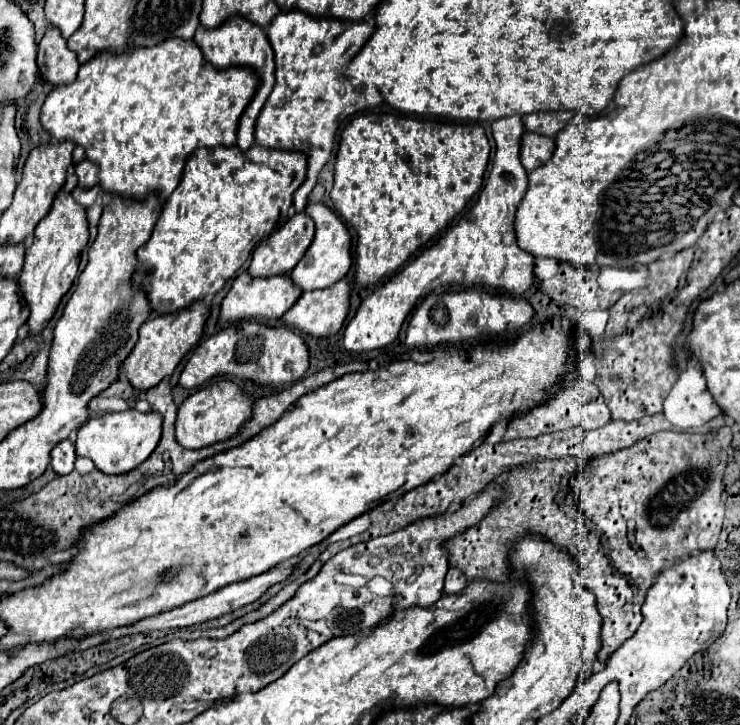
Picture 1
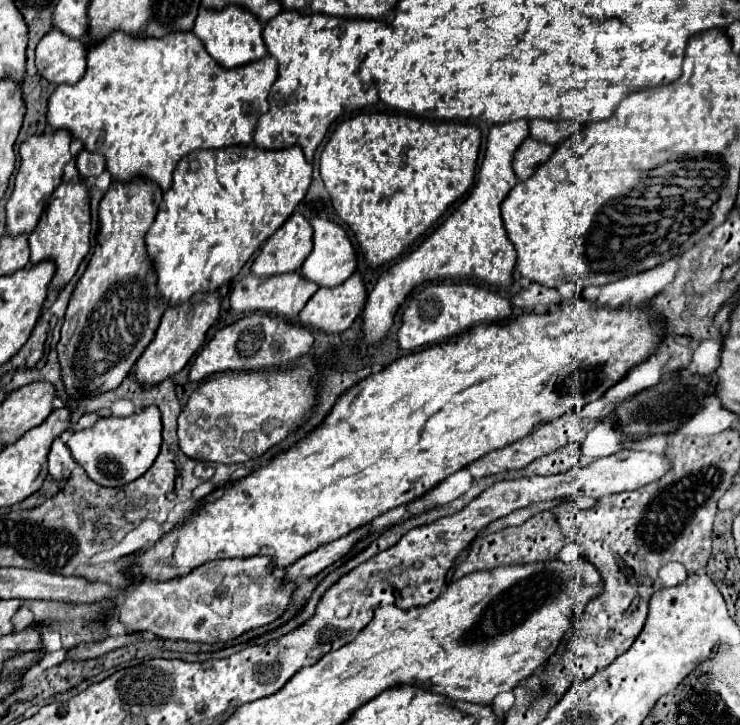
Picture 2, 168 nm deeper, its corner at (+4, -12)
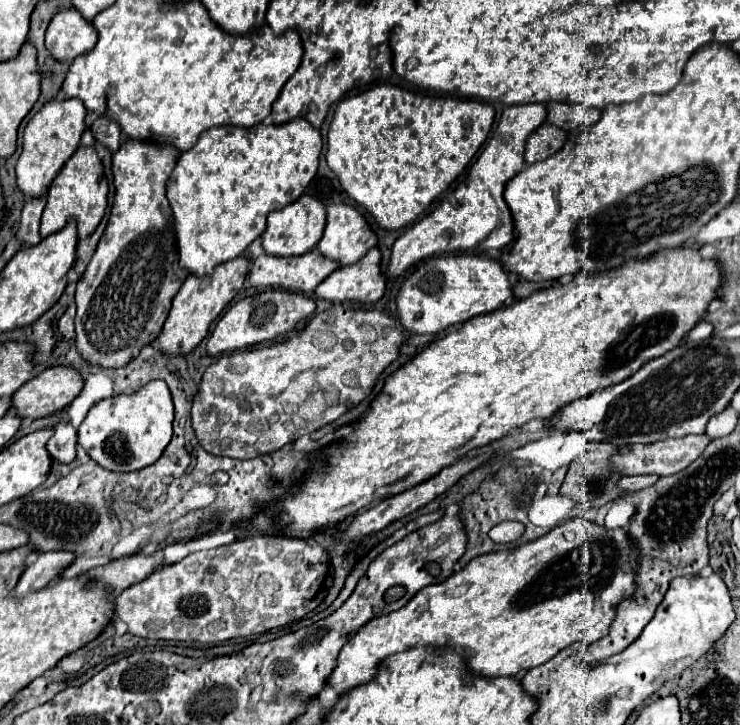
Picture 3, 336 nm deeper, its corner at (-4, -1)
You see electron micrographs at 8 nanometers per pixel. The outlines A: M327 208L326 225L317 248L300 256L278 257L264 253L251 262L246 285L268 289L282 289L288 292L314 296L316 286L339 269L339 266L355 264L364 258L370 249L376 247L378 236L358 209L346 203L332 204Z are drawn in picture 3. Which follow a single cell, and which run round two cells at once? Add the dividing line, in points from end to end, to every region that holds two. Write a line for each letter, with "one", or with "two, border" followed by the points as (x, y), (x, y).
A: two, border (317, 247), (320, 252), (339, 265)

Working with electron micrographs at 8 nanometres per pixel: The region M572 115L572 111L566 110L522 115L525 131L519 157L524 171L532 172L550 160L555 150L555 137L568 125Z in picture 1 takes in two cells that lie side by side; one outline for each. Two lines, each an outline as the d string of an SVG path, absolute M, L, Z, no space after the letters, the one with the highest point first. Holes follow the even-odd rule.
M566 110L531 112L531 114L522 115L522 121L525 131L551 136L555 139L556 135L568 125L572 115L572 111Z
M524 131L520 145L520 162L527 173L543 166L555 150L555 139L539 133Z

